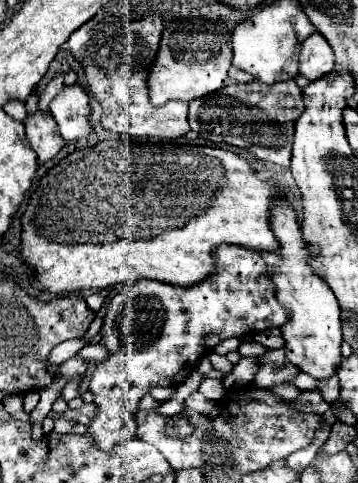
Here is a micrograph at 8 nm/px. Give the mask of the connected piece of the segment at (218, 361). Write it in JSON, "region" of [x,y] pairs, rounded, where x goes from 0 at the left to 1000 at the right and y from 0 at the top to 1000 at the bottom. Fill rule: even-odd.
{"region":[[[581,733],[581,745],[592,749],[592,762],[603,762],[603,766],[615,766],[615,770],[642,770],[648,766],[648,754],[626,741],[626,737],[615,737],[615,733]]]}

